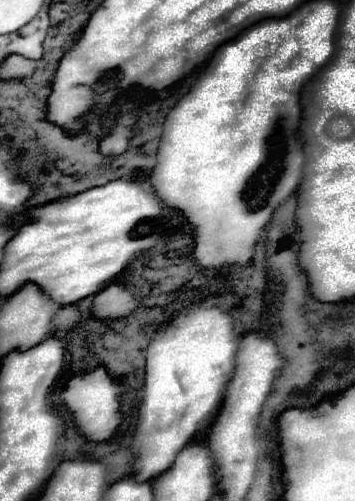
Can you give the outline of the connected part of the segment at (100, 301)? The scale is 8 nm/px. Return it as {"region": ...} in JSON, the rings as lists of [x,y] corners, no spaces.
{"region":[[[111,282],[103,292],[95,294],[91,314],[99,320],[121,320],[131,316],[139,306],[139,298],[121,282]]]}

